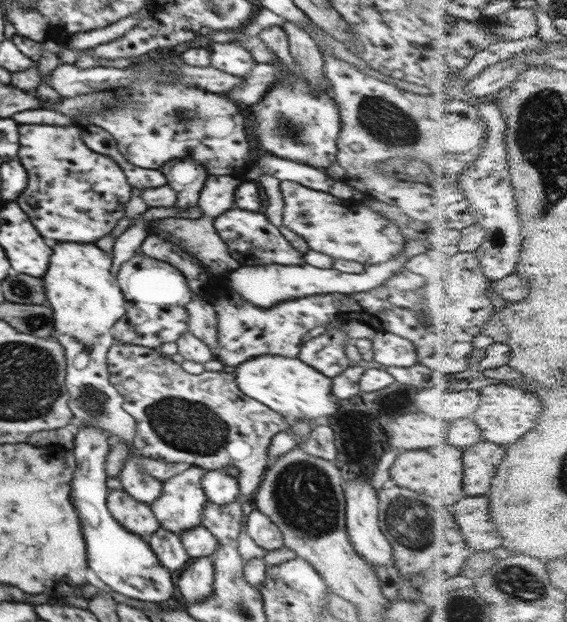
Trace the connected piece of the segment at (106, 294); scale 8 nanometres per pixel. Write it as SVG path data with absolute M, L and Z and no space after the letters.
M60 243L54 247L50 269L42 277L46 287L46 299L54 309L52 337L58 339L66 357L66 387L70 393L68 407L73 419L69 427L76 430L86 425L96 425L108 431L111 445L124 443L131 452L124 463L118 479L132 498L151 504L162 494L163 483L146 474L140 466L138 452L134 453L137 422L123 408L124 397L117 387L110 383L107 353L114 339L114 323L124 318L126 302L117 283L110 273L113 253L102 251L95 243Z

